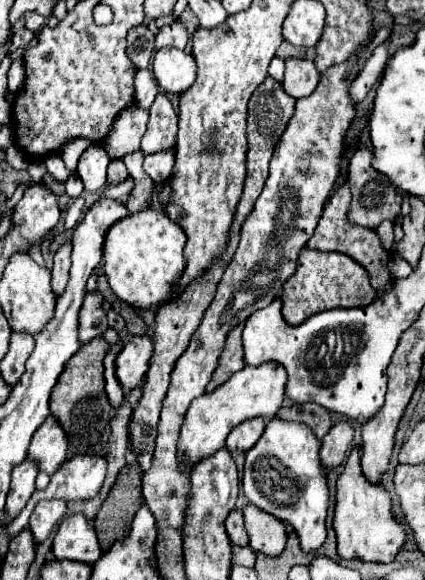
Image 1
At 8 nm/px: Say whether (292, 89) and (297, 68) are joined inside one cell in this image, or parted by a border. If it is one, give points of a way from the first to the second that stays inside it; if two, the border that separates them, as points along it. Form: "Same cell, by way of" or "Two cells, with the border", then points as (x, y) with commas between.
Same cell, by way of (290, 79)

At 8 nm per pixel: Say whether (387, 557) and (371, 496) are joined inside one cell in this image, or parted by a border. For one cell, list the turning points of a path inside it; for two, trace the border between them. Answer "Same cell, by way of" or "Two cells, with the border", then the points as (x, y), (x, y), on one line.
Same cell, by way of (376, 529)

